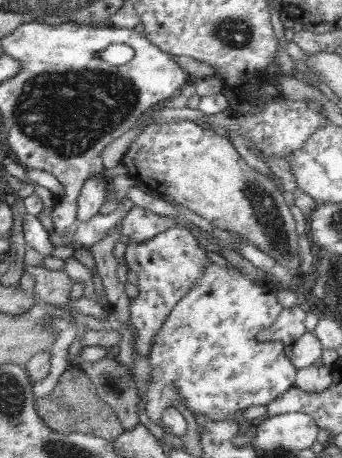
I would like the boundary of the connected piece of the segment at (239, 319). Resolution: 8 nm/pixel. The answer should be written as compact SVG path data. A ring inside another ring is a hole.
M206 257L201 275L176 301L165 317L162 326L154 333L147 354L150 364L150 380L146 381L146 400L143 404L146 414L156 425L168 408L182 404L195 417L204 417L208 423L221 421L241 422L244 410L252 406L267 406L280 395L285 394L295 384L297 368L284 354L281 342L258 342L261 330L268 328L284 310L278 301L280 290L288 288L280 284L274 276L264 280L248 278L236 266L216 264Z

